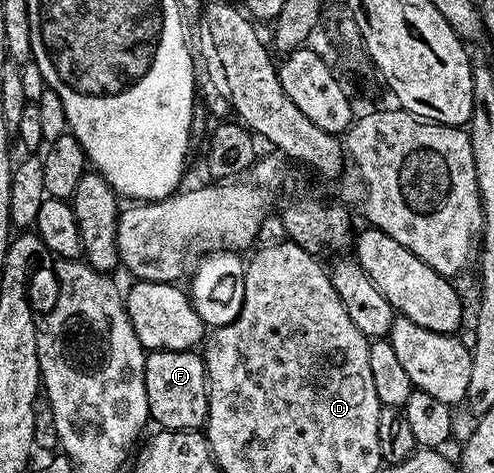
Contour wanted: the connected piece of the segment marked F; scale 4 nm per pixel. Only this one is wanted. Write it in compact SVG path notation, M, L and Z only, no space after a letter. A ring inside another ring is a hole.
M197 350L192 351L151 351L146 357L146 392L148 393L148 409L150 418L163 431L196 431L205 428L206 415L210 412L210 393L206 381L206 361Z

